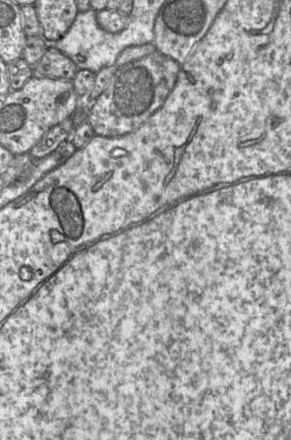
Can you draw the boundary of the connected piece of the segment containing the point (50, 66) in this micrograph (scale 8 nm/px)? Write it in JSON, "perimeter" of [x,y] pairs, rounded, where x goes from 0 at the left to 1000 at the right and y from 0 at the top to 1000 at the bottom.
{"perimeter":[[[182,102],[165,107],[113,157],[117,173],[210,182],[251,182],[268,161],[261,145]]]}

